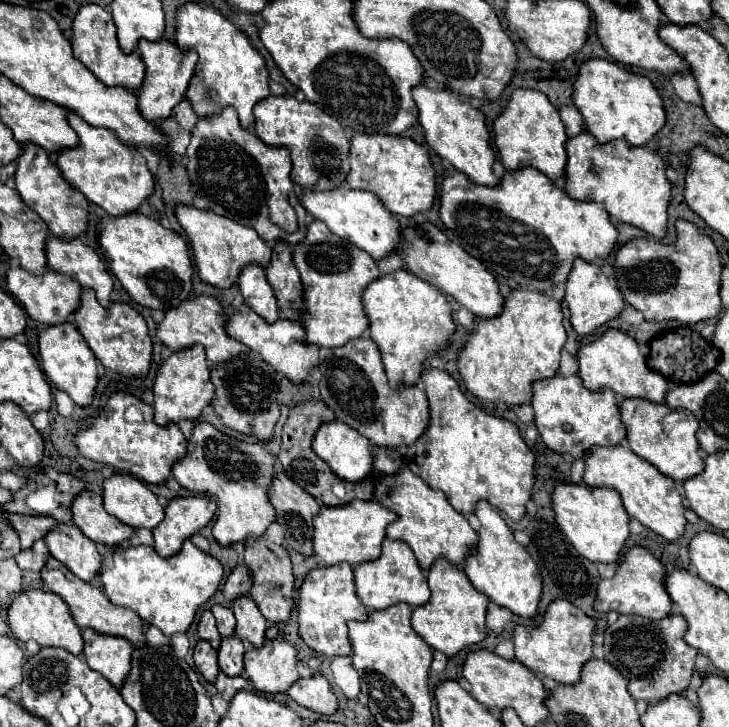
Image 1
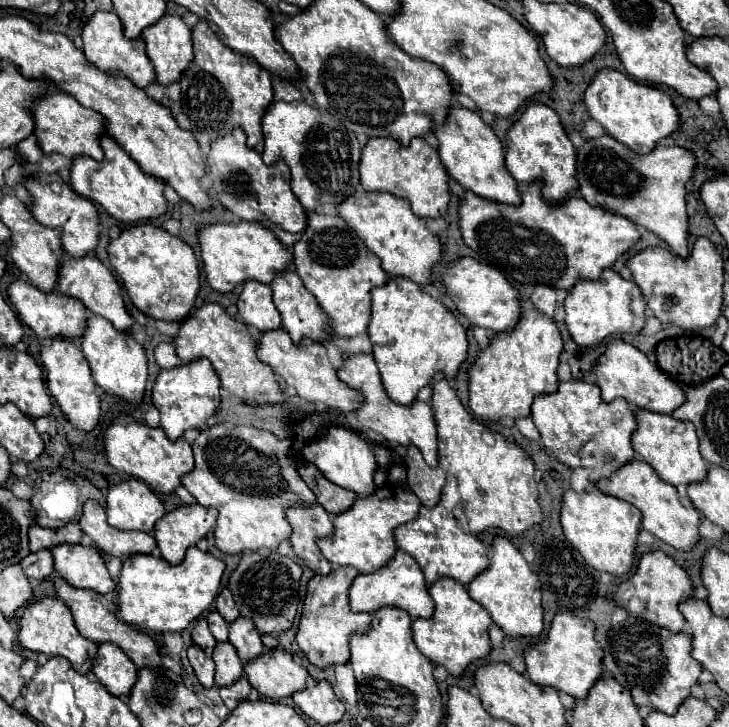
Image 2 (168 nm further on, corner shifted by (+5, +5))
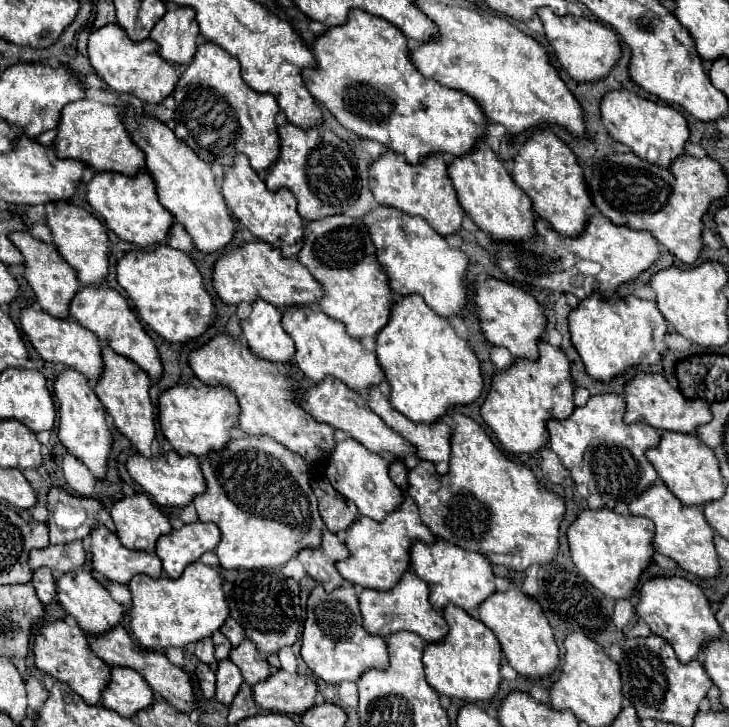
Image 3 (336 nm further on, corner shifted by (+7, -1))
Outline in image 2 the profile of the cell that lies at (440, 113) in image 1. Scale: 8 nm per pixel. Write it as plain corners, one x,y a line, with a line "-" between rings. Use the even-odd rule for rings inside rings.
454,106
446,122
436,128
436,138
440,140
440,146
438,146
440,162
462,188
474,192
476,196
484,200
492,200
500,204
518,206
522,202
518,182
510,176
510,172
504,166
502,144
498,136
492,132
492,128
484,124
478,112

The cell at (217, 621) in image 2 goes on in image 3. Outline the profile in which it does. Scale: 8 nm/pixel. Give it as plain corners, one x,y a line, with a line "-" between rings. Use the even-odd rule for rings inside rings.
214,632
214,634
212,634
212,642
214,642
216,658
218,658
218,660
228,658
228,652
230,652
230,648
232,648
230,640
228,640
228,638
226,638
222,632

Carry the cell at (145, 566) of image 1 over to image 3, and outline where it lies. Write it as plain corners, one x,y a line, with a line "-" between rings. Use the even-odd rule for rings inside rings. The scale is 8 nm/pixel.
192,562
180,578
152,578
146,574
136,574
130,580
128,588
132,594
132,604
128,610
130,632
142,644
142,648
184,648
192,642
212,636
212,632
216,632
228,618
222,578
216,568
206,566
202,562

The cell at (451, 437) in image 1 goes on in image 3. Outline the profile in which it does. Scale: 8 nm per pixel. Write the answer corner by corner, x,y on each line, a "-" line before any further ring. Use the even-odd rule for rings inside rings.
454,410
448,414
454,420
448,474
438,476
434,466
420,462
408,472
408,494
418,504
422,522
434,536
478,552
510,570
520,572
532,564
554,560
558,552
558,528
564,516
562,498
550,490
540,490
532,468
516,464
502,454
472,418

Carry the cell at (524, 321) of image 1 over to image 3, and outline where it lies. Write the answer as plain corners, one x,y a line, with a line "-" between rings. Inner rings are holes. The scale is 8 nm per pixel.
538,340
536,360
518,358
512,366
492,376
490,390
480,406
480,416
508,452
536,454
548,442
548,432
544,428
546,420
566,418
574,410
572,390
570,364
564,350
548,344
546,340

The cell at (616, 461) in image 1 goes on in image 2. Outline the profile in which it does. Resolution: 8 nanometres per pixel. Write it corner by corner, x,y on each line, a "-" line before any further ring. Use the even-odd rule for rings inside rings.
634,460
626,466
622,466
620,470
616,470
616,474
612,478
600,480
596,484
596,488
602,490
604,494
610,494
614,498
634,504
642,512
642,528
648,530
650,534
654,534
656,538
660,538
662,542
670,544
672,548
690,552
698,544
698,540
700,540
698,526
702,522
702,514
694,508
690,498
682,498
678,494
678,490
674,486
668,486
656,474
656,470
652,470
652,466
648,466
646,462

